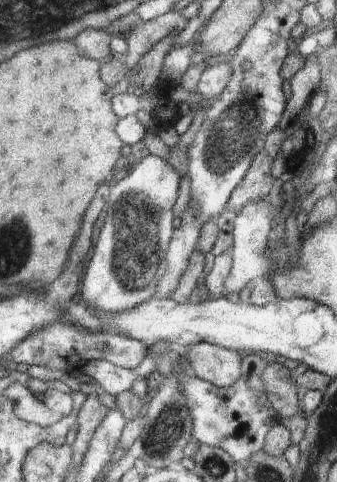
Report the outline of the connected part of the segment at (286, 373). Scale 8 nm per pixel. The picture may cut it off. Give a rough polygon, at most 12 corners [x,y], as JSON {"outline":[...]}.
{"outline":[[283,364],[262,374],[274,411],[282,419],[298,411],[297,380]]}

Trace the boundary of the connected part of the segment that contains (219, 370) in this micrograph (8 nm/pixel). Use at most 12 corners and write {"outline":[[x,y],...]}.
{"outline":[[208,342],[187,351],[190,371],[218,387],[241,378],[238,352]]}

